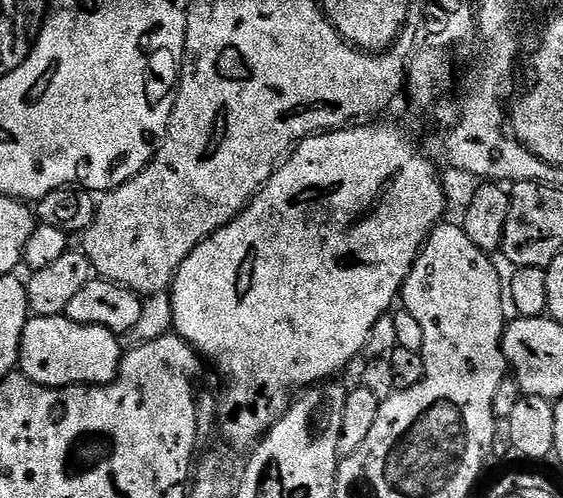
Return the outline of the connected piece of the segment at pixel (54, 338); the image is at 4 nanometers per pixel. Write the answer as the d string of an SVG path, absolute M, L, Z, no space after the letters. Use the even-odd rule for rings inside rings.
M68 315L32 316L20 343L19 371L47 388L108 384L120 373L121 337L109 328L79 324Z

